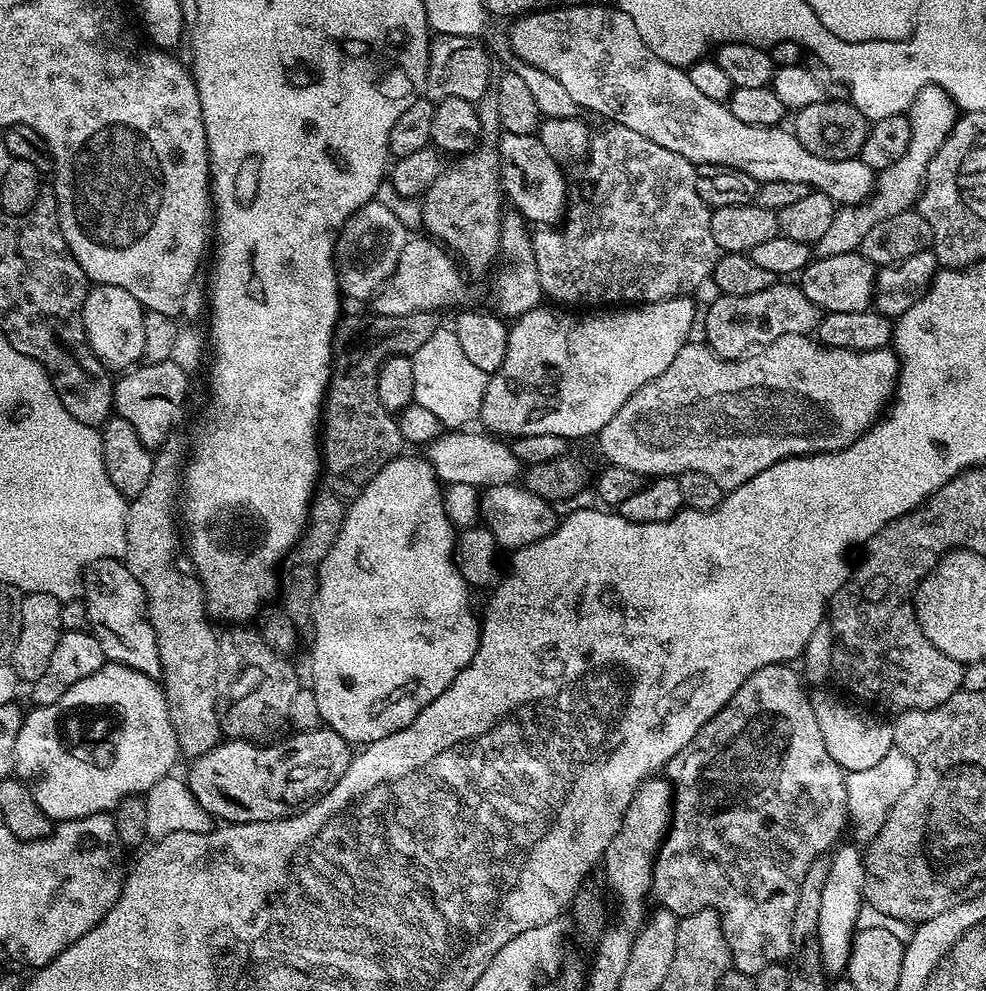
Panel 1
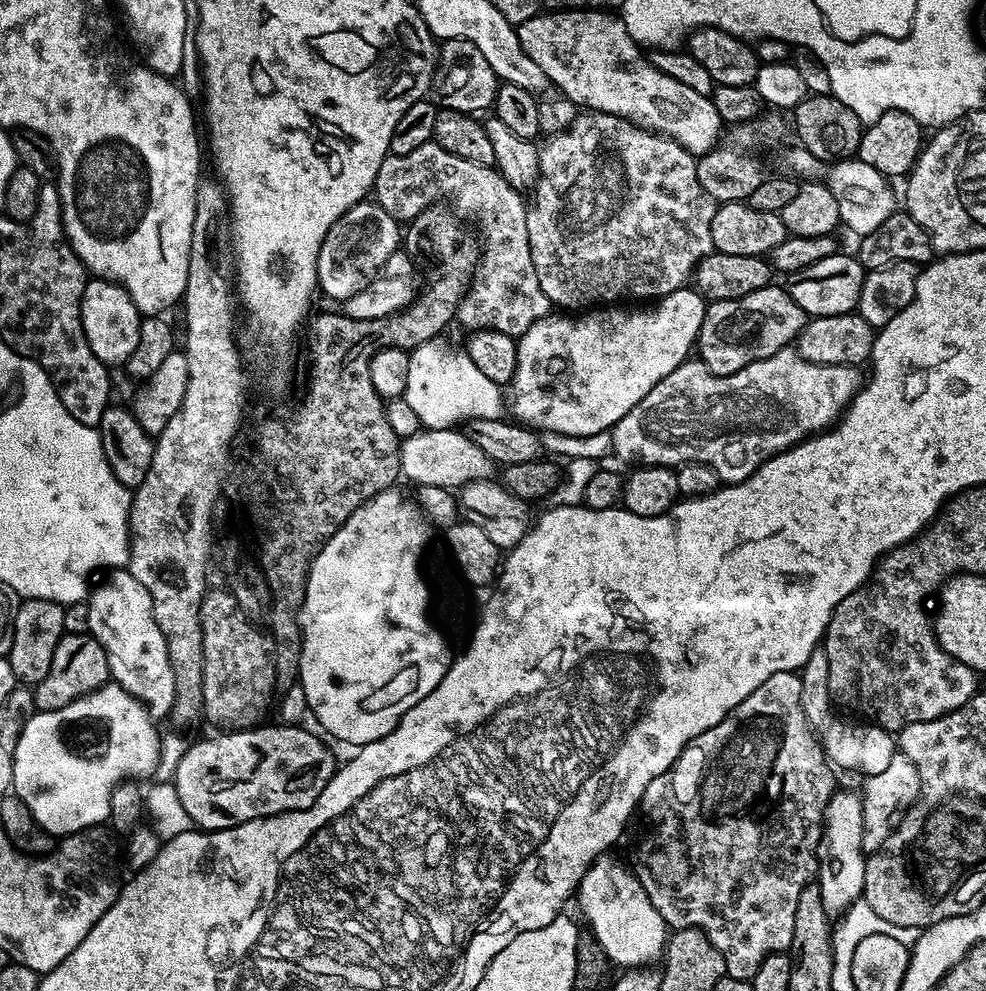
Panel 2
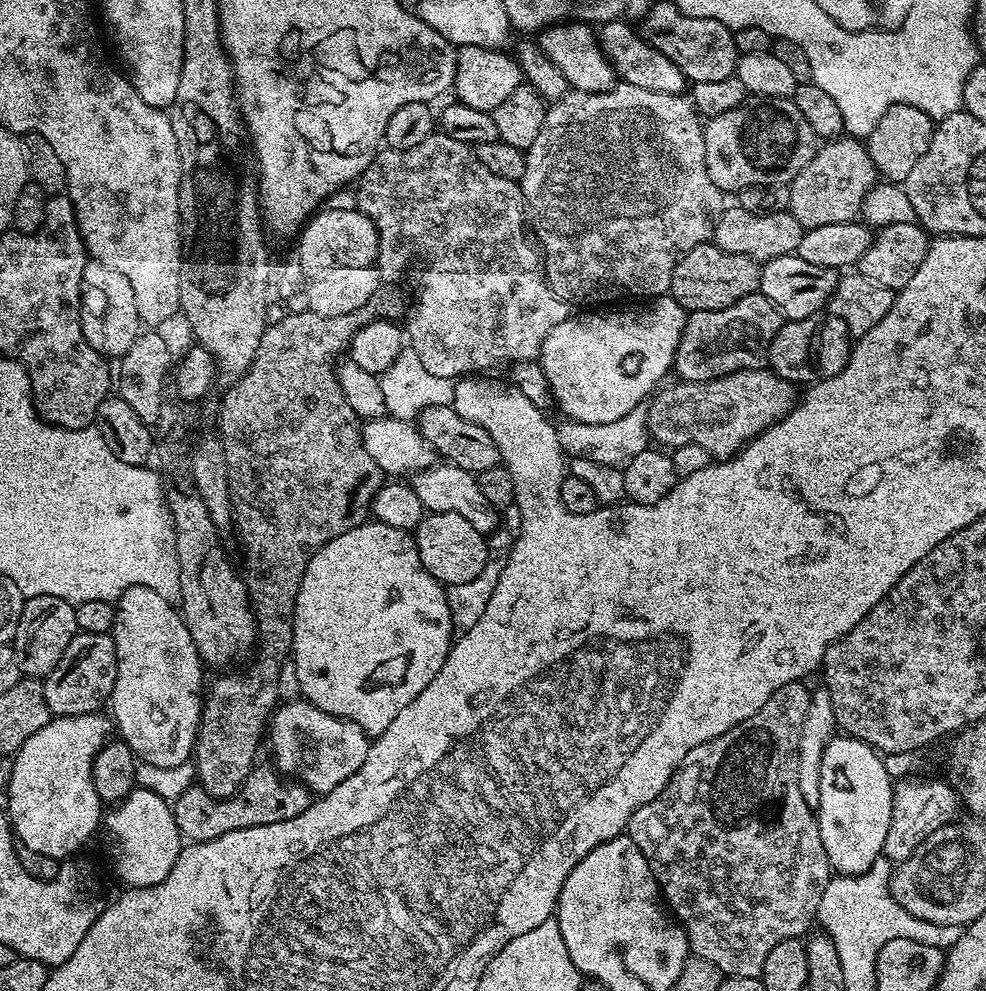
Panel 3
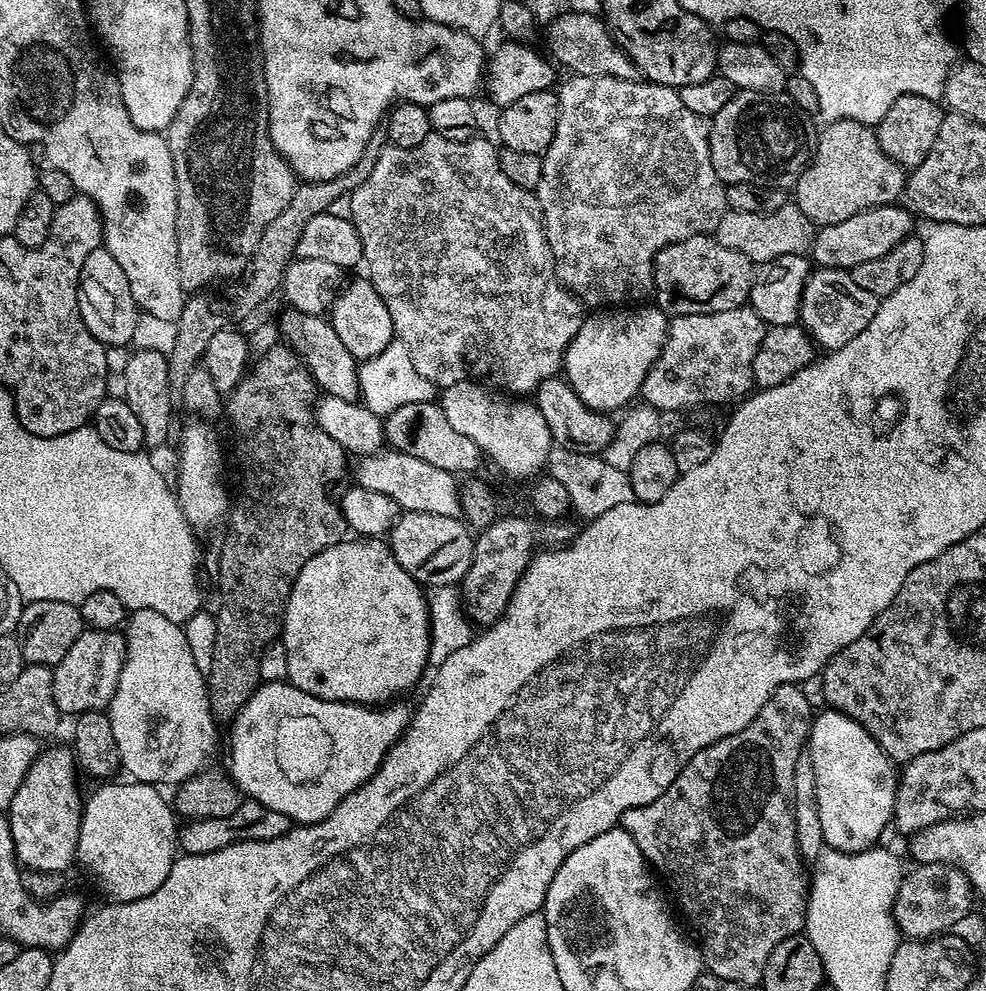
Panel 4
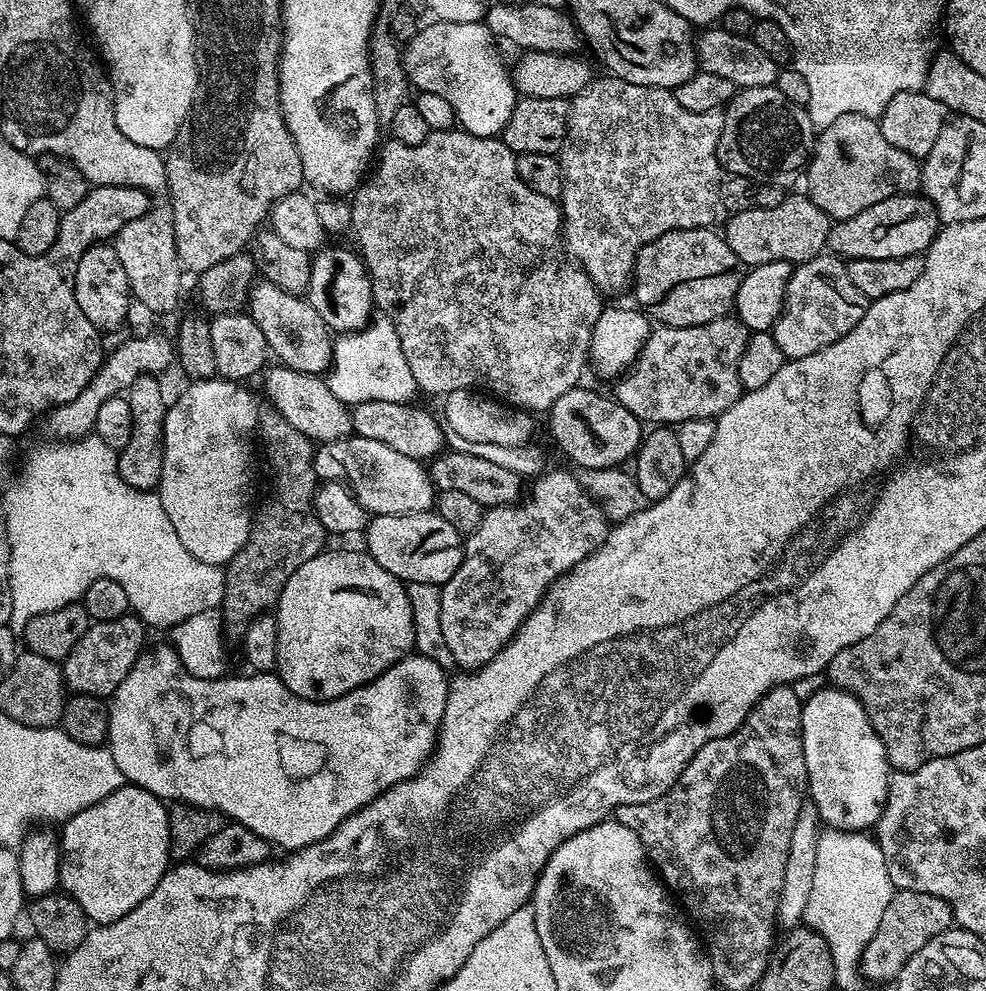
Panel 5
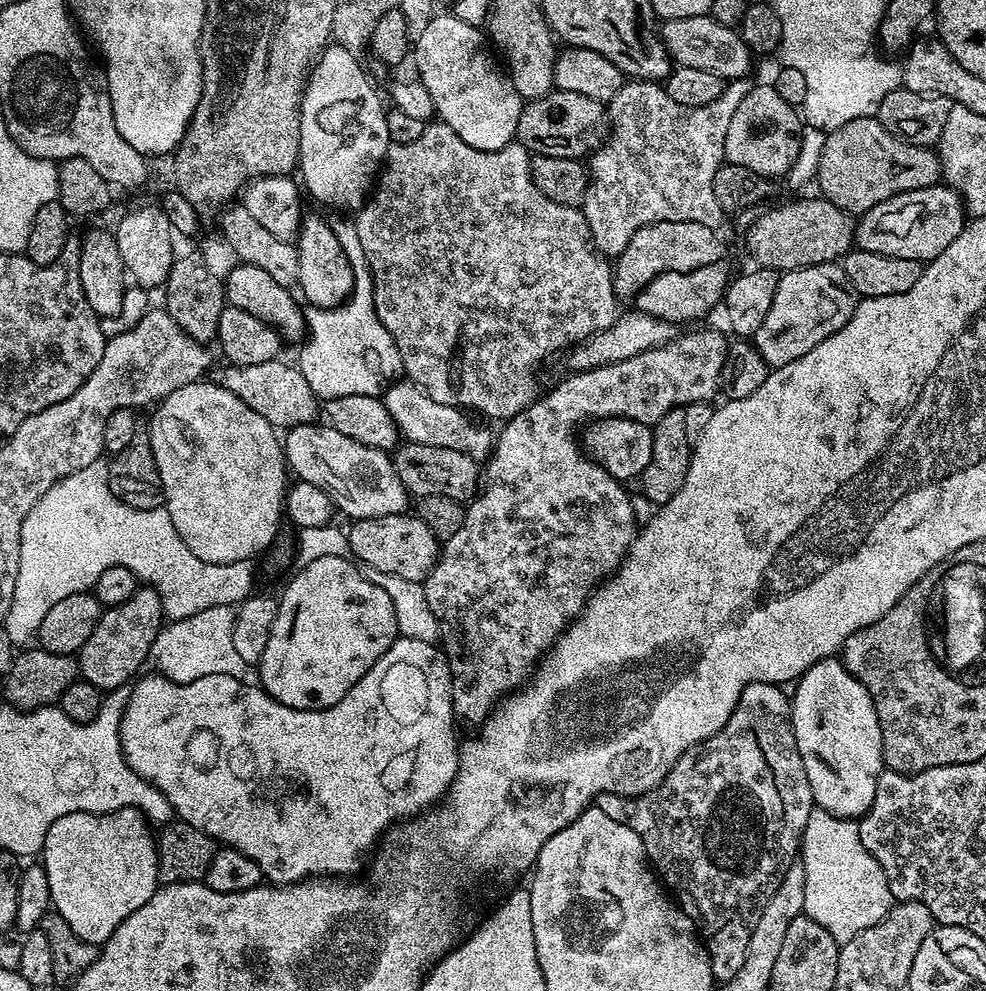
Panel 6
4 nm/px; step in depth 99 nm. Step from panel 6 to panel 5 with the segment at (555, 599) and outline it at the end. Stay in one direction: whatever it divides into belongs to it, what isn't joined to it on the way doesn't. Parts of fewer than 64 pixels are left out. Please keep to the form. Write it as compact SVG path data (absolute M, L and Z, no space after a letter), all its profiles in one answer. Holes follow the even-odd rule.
M731 315L714 322L706 322L702 326L653 327L635 364L615 381L614 398L619 404L626 406L630 414L637 416L641 422L648 423L649 420L649 425L652 426L668 426L686 419L713 419L721 416L742 395L738 362L742 360L742 350L746 348L749 335L748 329ZM560 468L554 469L553 472L544 470L531 481L531 484L532 493L529 494L528 501L526 501L526 496L526 499L521 504L499 504L498 507L489 508L485 511L482 522L478 522L478 526L473 532L467 533L466 539L464 540L464 557L458 566L458 570L454 570L454 574L445 584L439 585L441 598L439 639L449 648L449 652L452 655L452 663L457 669L475 670L481 668L486 662L493 660L493 658L512 641L513 636L516 635L517 630L522 626L522 622L540 604L540 600L546 595L550 585L560 576L567 574L571 568L578 566L578 562L582 562L586 559L591 552L598 550L598 546L602 546L602 542L608 537L608 529L610 527L608 515L606 515L604 511L601 510L600 505L592 499L592 495L581 486L579 475L573 474L573 476L571 476L570 473L563 472Z

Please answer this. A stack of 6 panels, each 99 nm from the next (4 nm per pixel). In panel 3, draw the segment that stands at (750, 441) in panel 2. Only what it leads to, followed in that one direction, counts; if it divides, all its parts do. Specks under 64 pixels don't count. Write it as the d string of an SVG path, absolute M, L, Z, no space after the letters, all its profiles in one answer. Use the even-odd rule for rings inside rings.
M763 367L744 368L741 372L731 372L729 376L701 384L675 383L669 388L661 387L651 397L649 437L668 450L691 444L702 446L717 461L731 460L748 441L782 419L798 400L797 385Z

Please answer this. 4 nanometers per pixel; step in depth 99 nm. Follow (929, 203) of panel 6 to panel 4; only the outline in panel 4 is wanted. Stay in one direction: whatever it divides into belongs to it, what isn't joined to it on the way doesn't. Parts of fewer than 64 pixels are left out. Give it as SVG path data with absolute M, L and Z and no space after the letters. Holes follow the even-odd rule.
M899 203L883 204L862 210L862 214L854 214L854 218L817 227L810 249L811 263L821 268L851 270L861 262L870 262L870 258L882 258L882 254L890 254L890 250L894 250L898 242L914 232L913 213L907 207L900 207Z

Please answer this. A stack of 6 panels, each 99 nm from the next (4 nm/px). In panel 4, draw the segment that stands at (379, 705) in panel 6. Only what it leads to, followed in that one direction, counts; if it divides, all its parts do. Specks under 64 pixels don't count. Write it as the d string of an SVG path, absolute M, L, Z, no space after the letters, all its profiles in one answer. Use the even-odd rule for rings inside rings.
M135 609L126 621L123 634L126 662L118 678L118 690L114 690L112 703L106 709L110 726L114 726L114 739L118 741L121 769L142 784L179 786L205 771L207 764L204 763L216 752L218 720L212 715L212 704L208 701L205 673L198 670L198 662L194 662L194 654L190 654L190 642L186 642L183 627L170 622L170 618L162 618L158 610ZM269 680L261 683L253 692L252 697L242 705L231 721L232 733L228 736L228 768L230 779L235 782L237 788L245 797L257 800L262 806L270 810L278 810L278 814L286 814L293 825L317 824L322 822L332 813L342 801L354 790L358 790L380 769L380 763L386 758L386 754L396 745L397 740L403 736L412 721L413 709L407 708L401 702L392 702L387 706L369 706L366 704L347 704L345 700L323 700L314 698L314 694L306 694L306 690L298 690L292 684L282 680Z

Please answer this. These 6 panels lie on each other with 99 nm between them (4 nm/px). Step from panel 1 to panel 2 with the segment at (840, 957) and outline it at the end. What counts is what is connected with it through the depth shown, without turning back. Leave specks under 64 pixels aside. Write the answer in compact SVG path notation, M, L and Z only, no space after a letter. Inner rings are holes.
M833 791L832 800L828 803L828 811L824 818L823 839L826 841L826 852L828 848L828 860L821 863L818 873L818 883L822 894L822 906L830 914L840 914L852 907L864 895L864 879L866 878L866 851L864 852L864 828L866 832L866 804L860 801L856 792Z

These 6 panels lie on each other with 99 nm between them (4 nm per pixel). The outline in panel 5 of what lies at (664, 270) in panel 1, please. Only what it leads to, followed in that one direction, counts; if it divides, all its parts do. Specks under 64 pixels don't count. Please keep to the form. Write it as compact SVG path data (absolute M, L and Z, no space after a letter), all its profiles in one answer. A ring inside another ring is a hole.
M614 75L593 79L582 91L571 97L568 105L568 135L564 147L558 153L560 169L564 175L564 191L562 193L562 235L564 247L569 256L584 269L584 273L594 282L594 286L605 297L612 296L629 287L632 283L632 267L636 264L638 250L649 244L654 238L666 234L670 230L683 228L712 228L715 220L722 216L720 202L720 182L722 169L720 159L716 157L718 142L724 125L724 114L721 110L695 112L686 110L686 106L678 106L678 98L667 88L651 88L650 86L634 86L634 82L619 80Z

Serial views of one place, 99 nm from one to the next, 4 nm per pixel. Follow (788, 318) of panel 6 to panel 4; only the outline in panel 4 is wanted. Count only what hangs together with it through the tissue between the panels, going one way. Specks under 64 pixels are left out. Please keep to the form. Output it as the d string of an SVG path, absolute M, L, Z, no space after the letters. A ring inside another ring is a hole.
M815 269L806 279L801 298L799 321L804 330L819 346L827 351L841 349L847 342L862 334L877 313L880 298L854 283L847 269Z

